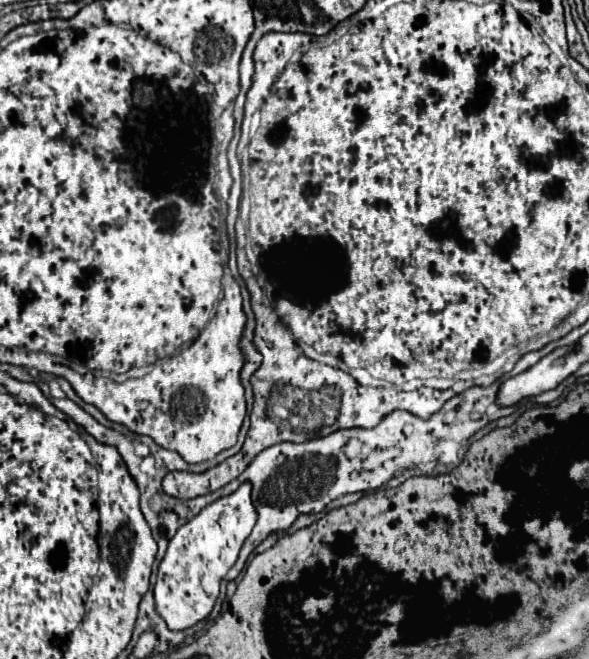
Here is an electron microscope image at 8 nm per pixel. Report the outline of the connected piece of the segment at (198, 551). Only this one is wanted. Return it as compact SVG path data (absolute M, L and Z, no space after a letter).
M242 483L238 491L210 503L176 531L160 561L154 587L156 613L166 621L170 631L184 631L210 615L220 591L220 581L236 563L240 547L250 535L254 523L256 509L250 501L250 485Z

